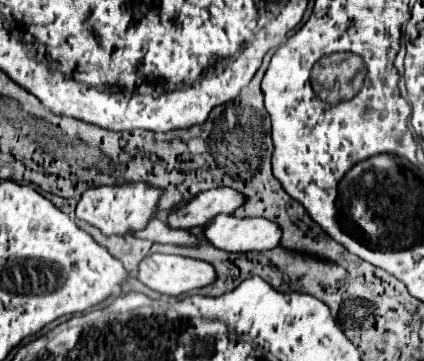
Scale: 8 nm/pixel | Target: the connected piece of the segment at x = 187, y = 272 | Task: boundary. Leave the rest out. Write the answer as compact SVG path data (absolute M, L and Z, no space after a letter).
M155 254L139 262L135 278L159 294L181 296L215 282L215 270L201 260Z

